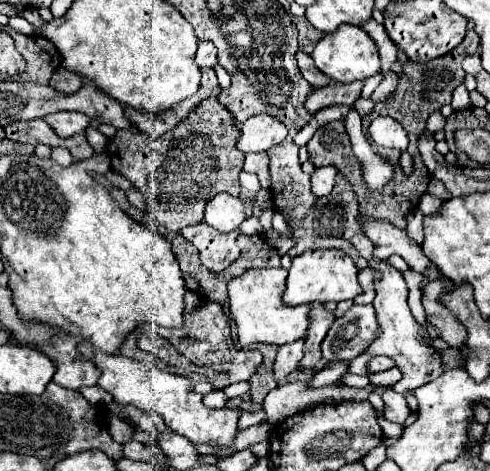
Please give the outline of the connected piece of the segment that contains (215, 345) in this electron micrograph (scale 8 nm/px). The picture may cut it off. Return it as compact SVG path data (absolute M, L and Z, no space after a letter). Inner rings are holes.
M205 302L199 310L191 312L191 314L185 314L185 322L181 328L161 328L161 326L155 326L155 324L149 324L149 332L165 338L169 344L175 346L175 350L183 356L191 356L191 362L199 364L199 366L207 366L207 368L213 368L215 372L225 372L229 376L231 382L241 382L241 380L249 380L249 376L257 370L259 366L259 356L255 354L253 356L253 362L251 362L251 356L249 354L243 354L245 350L239 350L231 338L231 328L229 328L229 322L227 322L227 316L223 312L223 306L219 302ZM187 334L193 334L193 340L185 340L183 336Z

